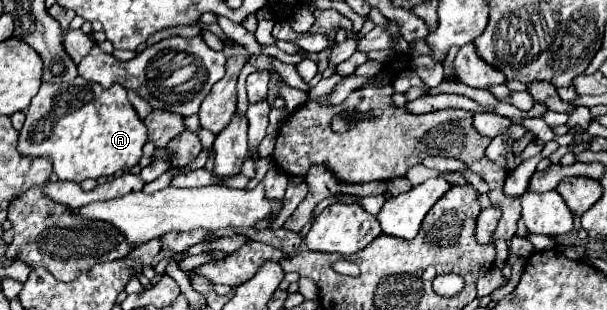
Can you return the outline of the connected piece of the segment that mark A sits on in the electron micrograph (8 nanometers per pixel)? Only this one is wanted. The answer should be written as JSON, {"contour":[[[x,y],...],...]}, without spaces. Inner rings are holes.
{"contour":[[[77,77],[71,85],[41,85],[27,109],[17,149],[29,157],[51,159],[59,179],[81,183],[85,179],[129,171],[139,163],[145,143],[147,127],[121,85],[103,89],[101,85]]]}

